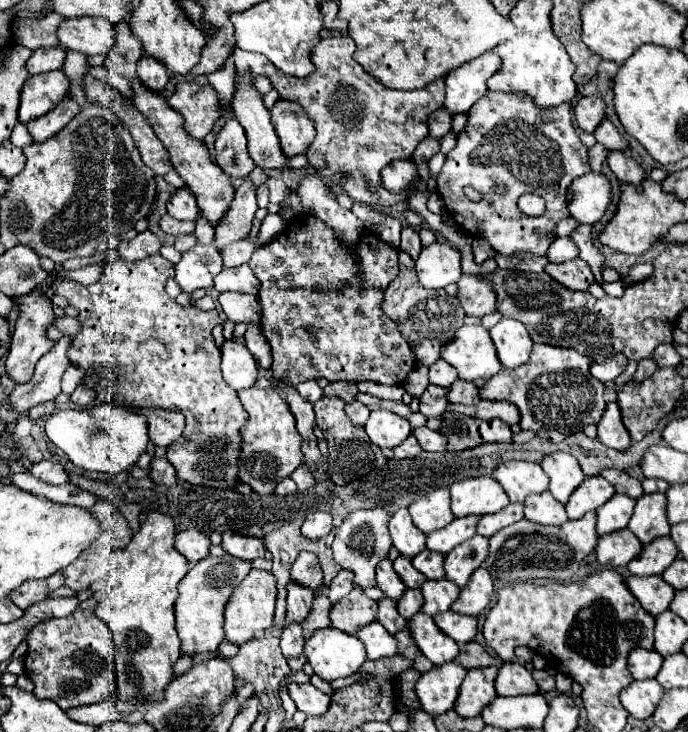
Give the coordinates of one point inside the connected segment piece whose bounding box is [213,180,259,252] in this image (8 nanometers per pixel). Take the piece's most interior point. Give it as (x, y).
(235, 224)

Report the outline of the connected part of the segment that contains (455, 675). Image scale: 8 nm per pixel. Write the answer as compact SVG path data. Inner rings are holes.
M445 662L443 666L435 666L421 674L415 686L421 708L431 716L439 716L441 712L451 710L465 674L467 670L457 662Z

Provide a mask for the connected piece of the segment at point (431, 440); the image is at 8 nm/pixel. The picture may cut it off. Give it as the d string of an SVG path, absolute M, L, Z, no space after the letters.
M419 426L419 428L413 428L411 432L413 436L417 436L417 442L423 450L429 450L429 452L443 452L445 450L445 444L447 440L435 432L435 430L429 430L427 426Z

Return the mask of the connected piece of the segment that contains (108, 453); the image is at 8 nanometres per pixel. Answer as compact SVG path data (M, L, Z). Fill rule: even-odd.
M99 404L81 410L55 412L47 420L45 432L49 440L57 448L61 448L77 468L107 474L119 474L135 466L137 458L145 452L145 446L149 442L145 416L117 404Z

